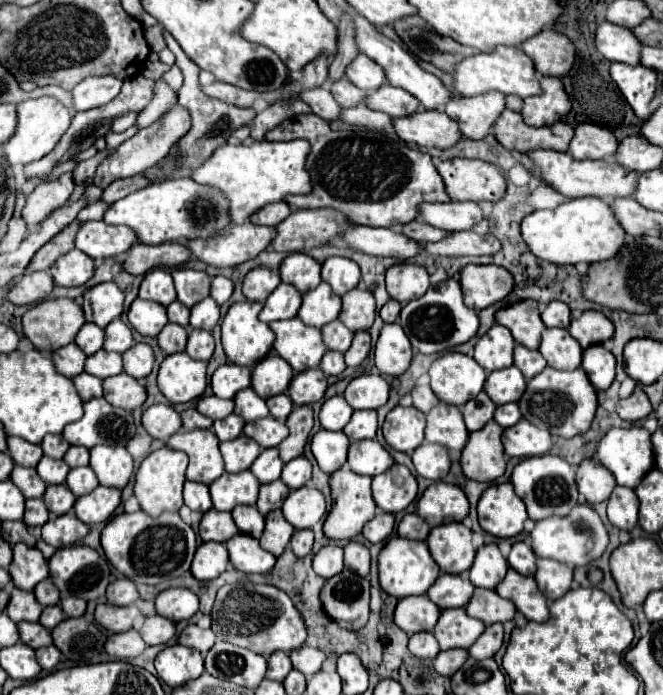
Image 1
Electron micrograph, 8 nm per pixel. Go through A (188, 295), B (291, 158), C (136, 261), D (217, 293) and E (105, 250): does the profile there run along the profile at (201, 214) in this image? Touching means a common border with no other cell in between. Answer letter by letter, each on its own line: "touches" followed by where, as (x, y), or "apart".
A: apart
B: touches (218, 190)
C: touches (157, 243)
D: apart
E: touches (123, 225)

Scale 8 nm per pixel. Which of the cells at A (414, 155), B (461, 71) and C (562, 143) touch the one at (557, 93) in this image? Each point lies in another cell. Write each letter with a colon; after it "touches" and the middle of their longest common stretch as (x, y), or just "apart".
A: apart
B: touches (540, 89)
C: touches (534, 125)

